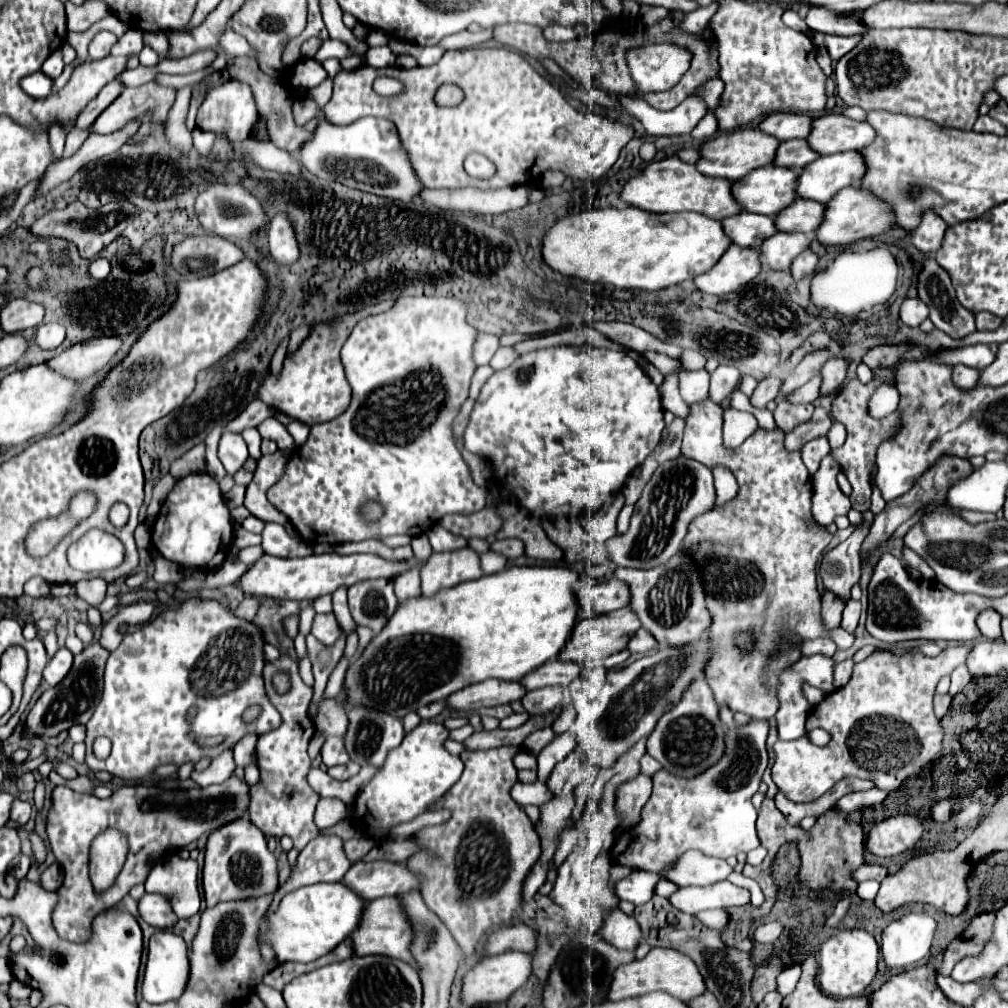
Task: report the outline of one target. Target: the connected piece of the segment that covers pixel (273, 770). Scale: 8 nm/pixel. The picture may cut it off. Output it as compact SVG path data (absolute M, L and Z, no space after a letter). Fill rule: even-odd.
M280 649L280 657L276 661L266 661L262 677L264 677L268 699L282 715L282 723L274 731L260 735L258 745L256 745L260 781L254 785L254 789L250 789L250 795L252 795L250 821L266 835L274 835L274 837L288 835L294 841L294 847L300 851L306 847L310 839L318 835L318 829L312 817L314 817L314 809L320 797L306 779L312 769L312 759L308 755L308 743L314 735L314 721L308 717L308 705L312 701L312 687L308 687L302 681L300 671L298 671L298 661L292 659L284 649ZM280 669L292 673L290 675L292 689L286 695L278 695L272 689L272 675Z

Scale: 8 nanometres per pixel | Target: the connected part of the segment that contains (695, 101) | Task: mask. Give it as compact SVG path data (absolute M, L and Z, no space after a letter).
M608 93L616 103L620 103L626 113L642 121L644 129L652 137L672 137L672 135L690 135L696 123L708 113L706 103L698 97L688 97L684 103L670 111L658 111L650 107L644 99L630 99L622 93Z

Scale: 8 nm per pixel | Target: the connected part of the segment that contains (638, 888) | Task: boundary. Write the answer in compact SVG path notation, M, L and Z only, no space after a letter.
M634 869L626 879L616 883L614 891L616 891L618 899L626 899L632 905L642 905L654 897L654 889L656 889L658 881L660 881L660 875Z

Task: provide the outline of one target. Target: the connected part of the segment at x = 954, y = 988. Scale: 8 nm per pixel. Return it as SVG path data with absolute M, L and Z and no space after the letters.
M936 975L936 983L940 985L940 989L948 995L948 999L954 999L960 1005L972 1005L972 1001L980 995L980 987L976 983L956 983L952 977L946 975Z

